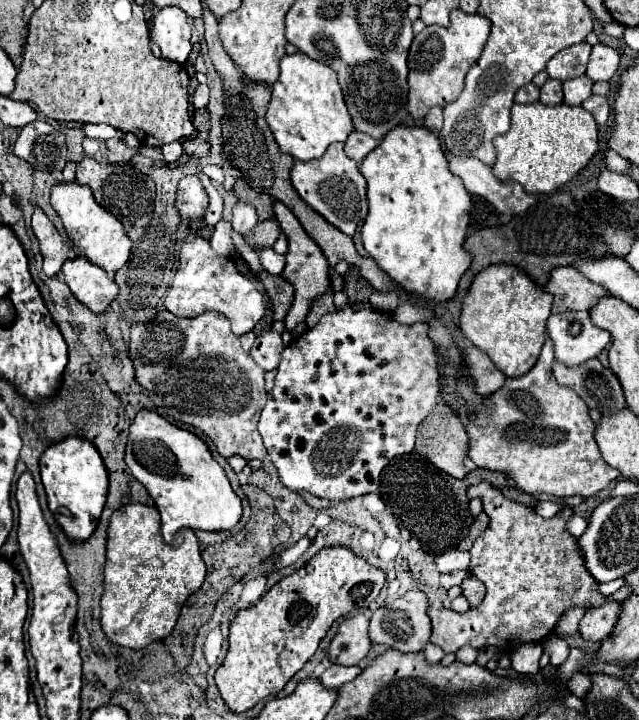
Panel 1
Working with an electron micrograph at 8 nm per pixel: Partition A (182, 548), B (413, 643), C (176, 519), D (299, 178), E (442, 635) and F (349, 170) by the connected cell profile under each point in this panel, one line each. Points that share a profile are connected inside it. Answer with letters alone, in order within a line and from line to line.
A
B
C
D F
E

